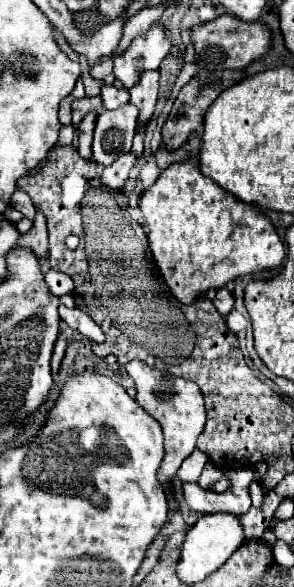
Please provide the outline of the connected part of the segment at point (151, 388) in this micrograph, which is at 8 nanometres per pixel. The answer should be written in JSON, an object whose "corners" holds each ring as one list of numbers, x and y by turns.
{"corners":[[131,361,129,365,125,365,129,377,135,381,135,389,137,389,137,403,155,419,159,421,161,429,163,429,163,437,165,437,165,457,161,461,159,467,159,481,163,483,163,487,167,489,167,493,171,491,171,479,175,477,177,469,181,467,183,459,189,457,195,449,195,441,199,437,199,433,203,431,205,425,205,407,203,407,203,397,201,397,201,389,187,379,173,379,173,387,163,387,161,381,167,381,165,375,149,365,145,365,143,361]]}

